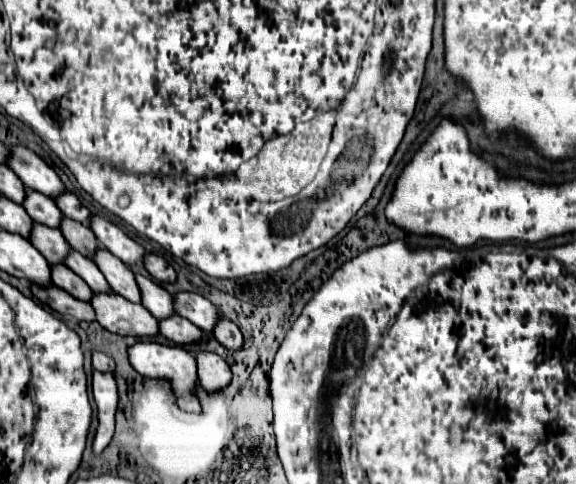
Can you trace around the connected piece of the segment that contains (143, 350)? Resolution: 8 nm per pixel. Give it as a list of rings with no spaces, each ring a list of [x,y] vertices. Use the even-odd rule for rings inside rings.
[[[140,341],[140,343],[136,343],[128,349],[128,357],[130,357],[132,367],[140,375],[170,381],[170,385],[174,387],[174,393],[176,393],[176,403],[182,411],[190,411],[190,413],[200,413],[202,411],[200,399],[198,399],[198,393],[196,393],[196,389],[198,389],[196,359],[184,347],[172,347],[172,345],[152,343],[152,341]]]

